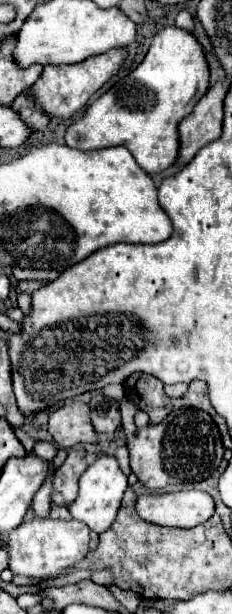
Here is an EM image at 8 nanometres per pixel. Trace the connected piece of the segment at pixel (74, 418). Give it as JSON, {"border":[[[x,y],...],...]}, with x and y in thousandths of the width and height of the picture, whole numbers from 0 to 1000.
{"border":[[[315,655],[228,671],[211,681],[211,704],[263,730],[418,720],[418,704],[384,684],[384,661],[358,655]]]}

